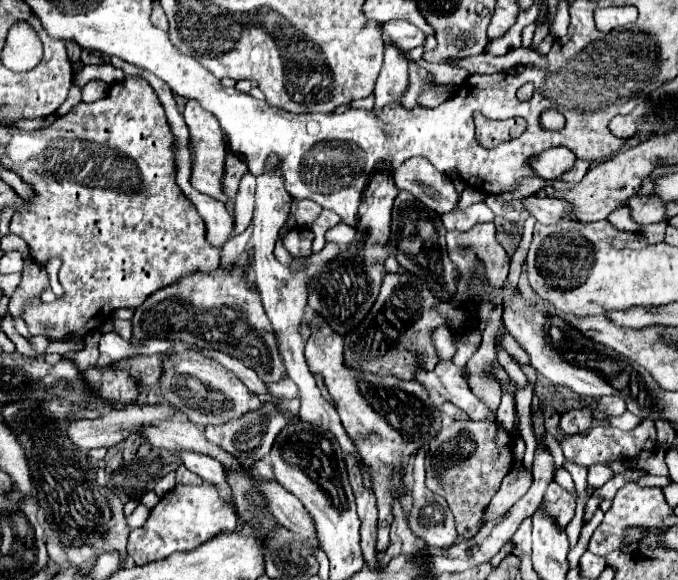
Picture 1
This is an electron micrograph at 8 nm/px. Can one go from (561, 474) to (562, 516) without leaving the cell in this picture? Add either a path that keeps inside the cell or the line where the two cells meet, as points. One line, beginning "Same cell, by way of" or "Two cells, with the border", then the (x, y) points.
Two cells, with the border (553, 481), (559, 484), (559, 486), (565, 488), (565, 490), (567, 490), (577, 500)

